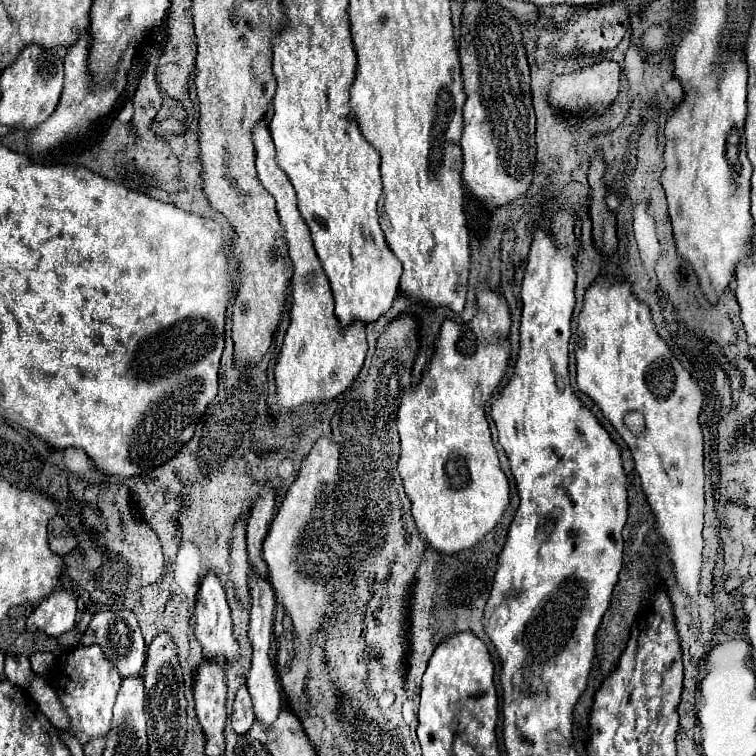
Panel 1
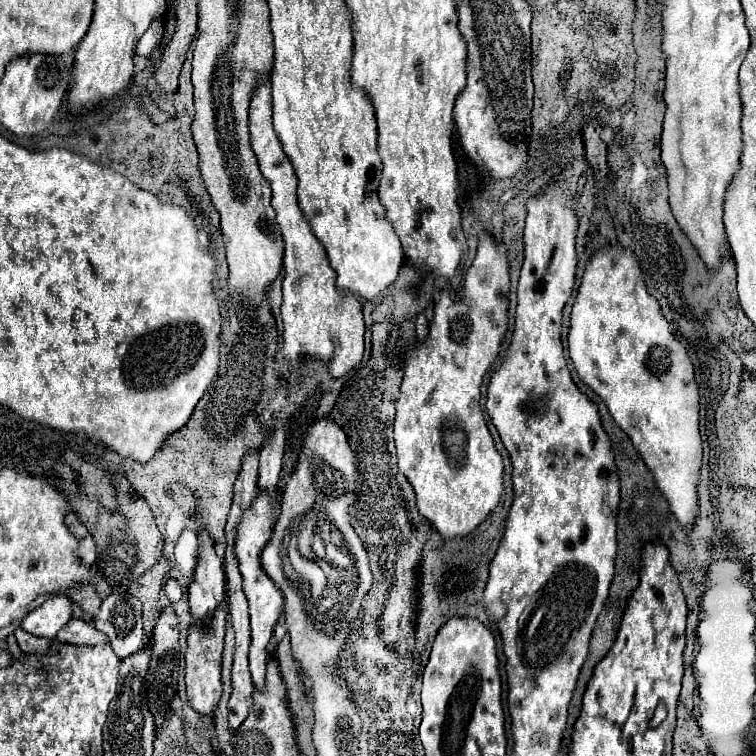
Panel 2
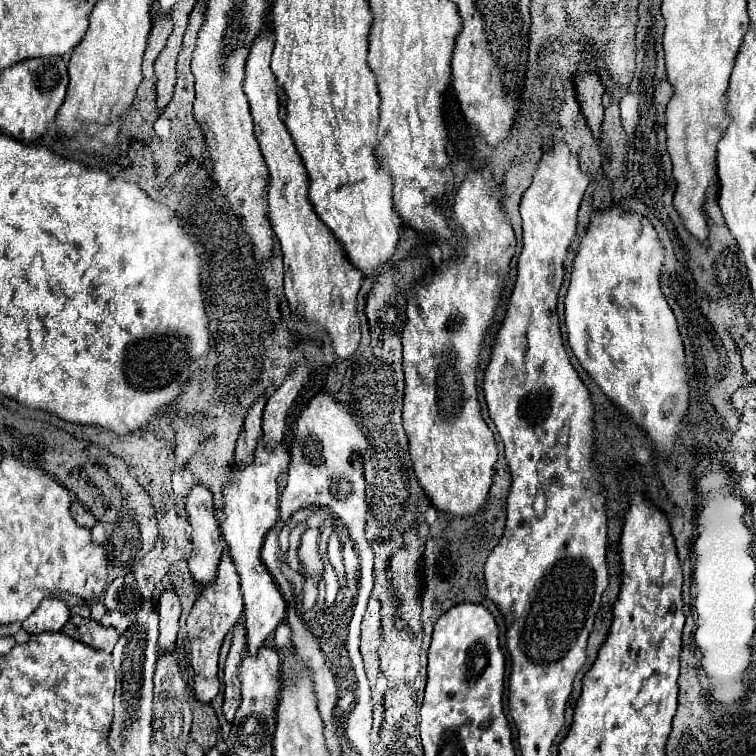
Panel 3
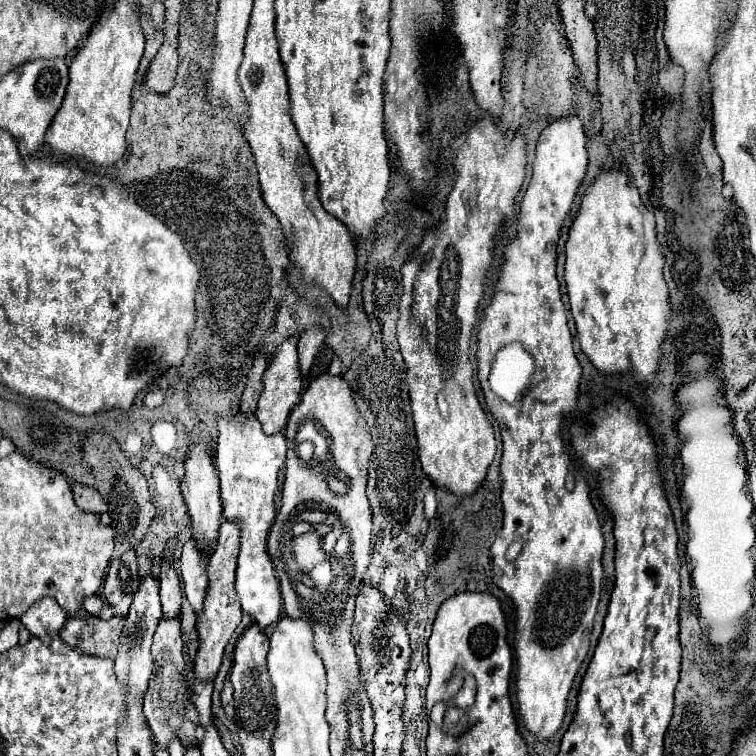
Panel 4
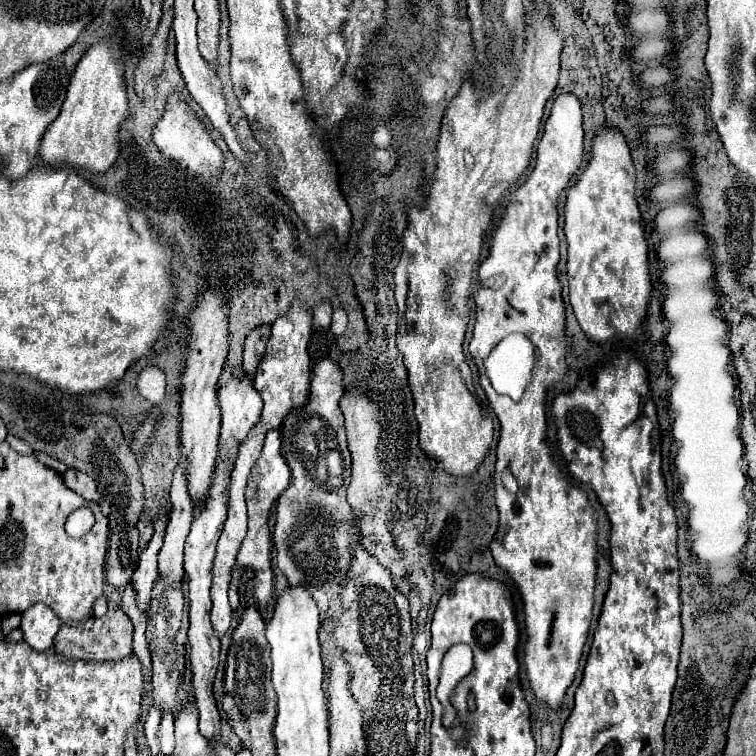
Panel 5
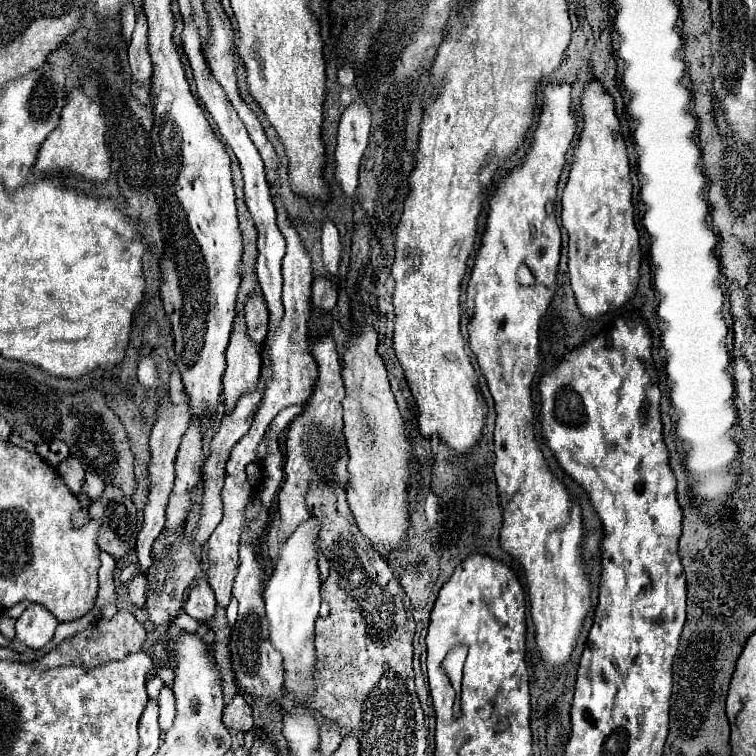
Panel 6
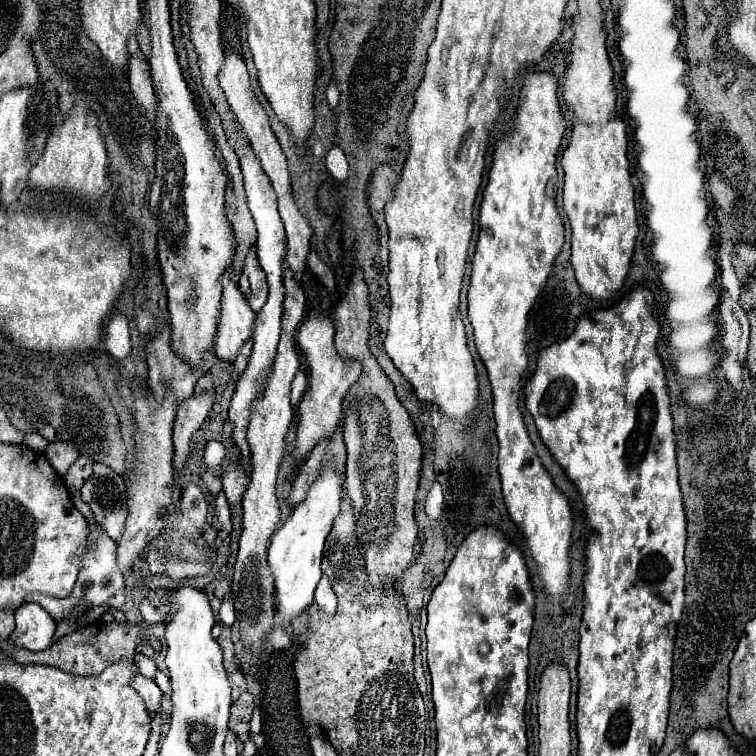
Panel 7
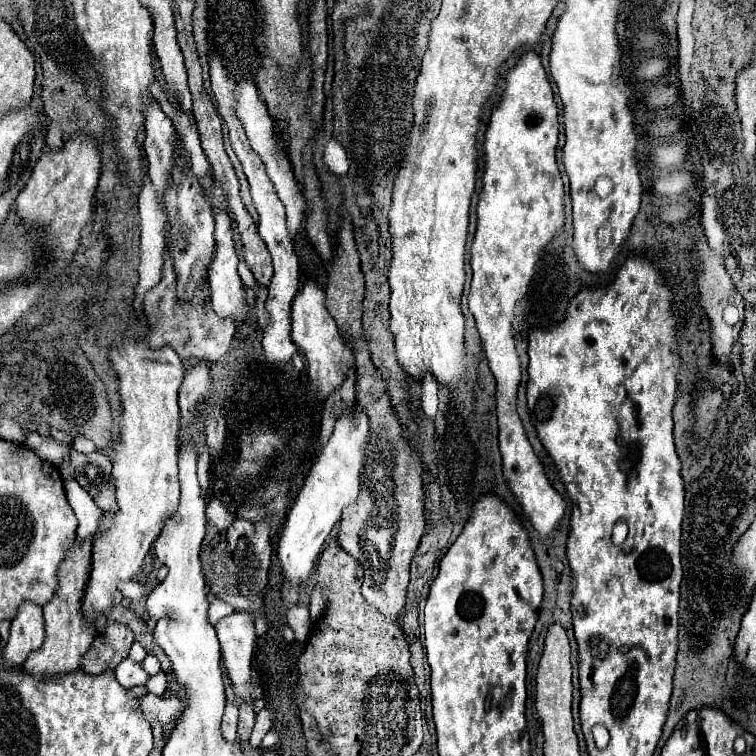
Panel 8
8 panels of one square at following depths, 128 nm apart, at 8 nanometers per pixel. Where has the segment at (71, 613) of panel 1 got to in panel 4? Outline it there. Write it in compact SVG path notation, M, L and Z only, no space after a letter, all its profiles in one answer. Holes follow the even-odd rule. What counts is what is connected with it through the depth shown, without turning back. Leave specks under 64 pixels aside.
M42 598L40 602L36 602L36 606L28 608L20 622L30 630L32 636L40 636L48 642L50 634L58 634L64 626L66 614L54 598Z

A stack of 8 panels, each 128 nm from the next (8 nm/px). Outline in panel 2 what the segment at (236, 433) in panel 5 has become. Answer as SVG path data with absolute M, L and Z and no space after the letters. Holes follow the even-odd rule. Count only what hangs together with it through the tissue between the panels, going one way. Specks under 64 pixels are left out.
M258 492L258 498L254 500L254 504L250 506L250 510L244 514L244 518L240 522L240 530L238 530L238 536L236 536L236 558L238 558L242 578L244 578L244 594L248 598L250 626L252 626L252 644L250 644L248 660L250 660L252 680L254 680L254 686L258 690L262 690L264 682L266 682L266 664L268 664L266 646L270 642L274 624L276 624L280 610L284 606L284 598L282 598L278 586L264 574L262 564L260 564L260 552L266 546L266 542L270 540L272 526L274 526L278 514L280 514L280 508L272 506L272 498L266 492Z

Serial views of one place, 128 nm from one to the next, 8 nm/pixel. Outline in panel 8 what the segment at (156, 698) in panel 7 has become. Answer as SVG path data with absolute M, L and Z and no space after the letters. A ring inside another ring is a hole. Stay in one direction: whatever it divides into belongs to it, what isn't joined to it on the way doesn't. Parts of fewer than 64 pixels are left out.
M126 658L124 662L120 662L118 668L116 668L116 680L122 686L146 686L148 678L150 676L144 672L144 668L140 664L132 662L130 658Z

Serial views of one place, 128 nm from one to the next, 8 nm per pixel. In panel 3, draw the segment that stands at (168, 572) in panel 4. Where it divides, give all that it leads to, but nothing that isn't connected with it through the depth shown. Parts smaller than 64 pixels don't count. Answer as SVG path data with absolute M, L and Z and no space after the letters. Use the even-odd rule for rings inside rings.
M164 590L158 600L160 614L160 638L158 638L158 654L168 654L176 646L178 620L180 620L180 600L174 590Z

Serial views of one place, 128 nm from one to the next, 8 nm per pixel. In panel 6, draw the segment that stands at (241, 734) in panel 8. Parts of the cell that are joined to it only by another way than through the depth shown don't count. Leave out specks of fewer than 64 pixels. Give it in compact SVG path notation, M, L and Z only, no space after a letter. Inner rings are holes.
M234 696L224 708L224 724L230 732L248 732L252 730L252 708L244 696Z

